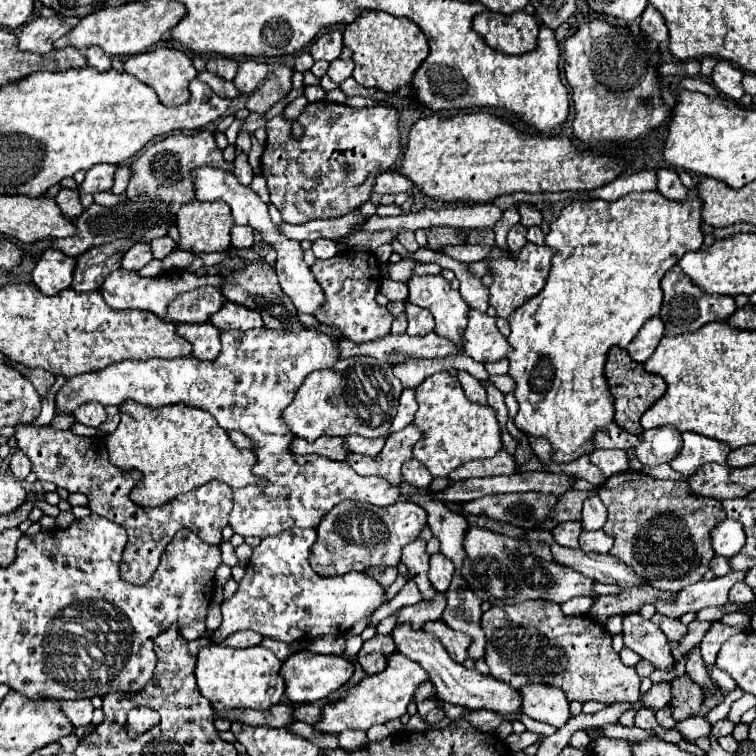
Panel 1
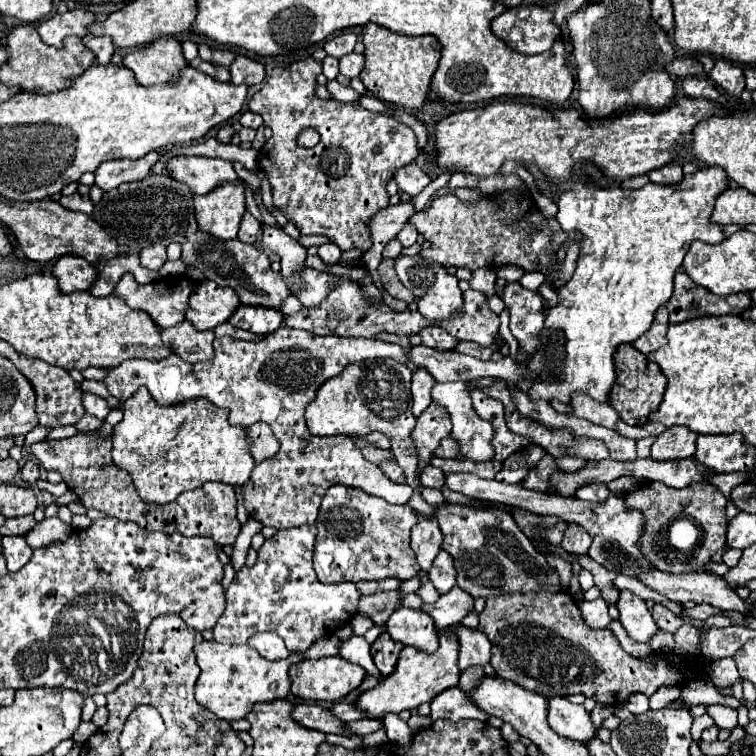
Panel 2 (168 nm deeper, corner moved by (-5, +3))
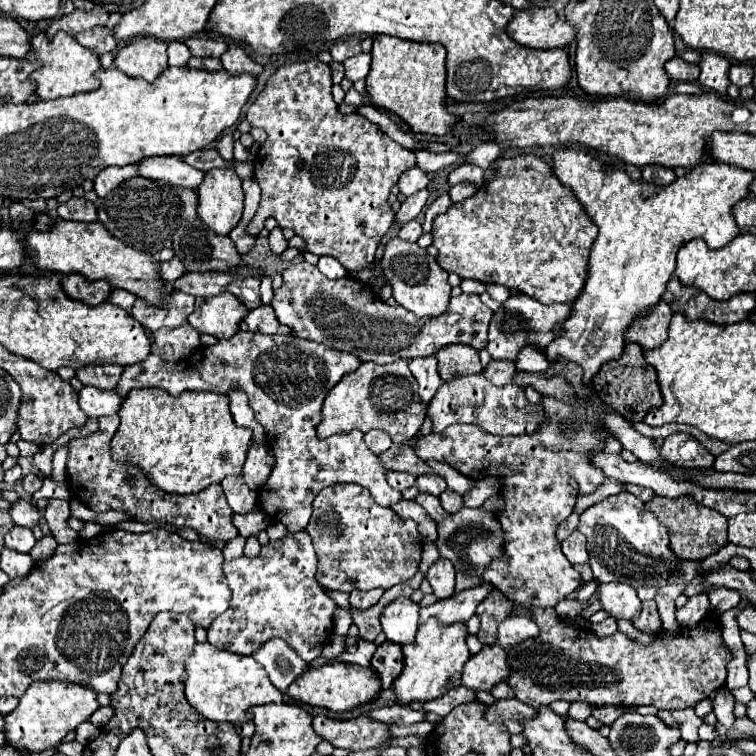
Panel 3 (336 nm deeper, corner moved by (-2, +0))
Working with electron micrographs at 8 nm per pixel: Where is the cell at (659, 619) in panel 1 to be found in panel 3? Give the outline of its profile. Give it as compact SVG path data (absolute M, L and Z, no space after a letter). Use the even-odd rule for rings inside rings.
M643 601L641 603L641 617L637 617L637 621L631 621L635 629L639 631L655 631L661 627L661 619L659 619L659 613L657 613L657 607L655 607L655 601Z

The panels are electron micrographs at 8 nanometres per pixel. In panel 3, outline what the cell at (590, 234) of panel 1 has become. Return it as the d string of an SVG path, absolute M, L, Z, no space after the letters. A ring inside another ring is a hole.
M561 147L553 153L555 175L573 189L585 211L599 227L599 235L591 247L589 279L581 295L573 303L573 315L565 319L563 333L547 347L545 355L551 363L577 363L585 371L585 381L591 383L605 361L621 357L627 327L647 309L655 307L665 293L665 285L675 271L677 251L691 239L703 239L711 249L725 247L741 231L733 217L733 207L749 195L753 173L725 163L701 163L683 177L677 177L669 187L649 185L647 181L631 179L625 169L613 169L591 157L583 149Z

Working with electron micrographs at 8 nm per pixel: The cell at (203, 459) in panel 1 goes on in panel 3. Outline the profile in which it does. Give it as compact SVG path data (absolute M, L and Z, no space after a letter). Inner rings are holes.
M133 389L119 417L121 425L111 439L111 457L139 465L151 483L167 493L199 493L227 475L241 473L251 443L251 431L233 423L229 399L207 391L169 397L163 389Z

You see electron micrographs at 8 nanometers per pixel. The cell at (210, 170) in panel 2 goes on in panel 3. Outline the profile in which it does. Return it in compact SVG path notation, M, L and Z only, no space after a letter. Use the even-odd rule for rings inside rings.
M149 157L137 163L137 175L189 189L197 189L205 177L203 171L189 167L181 157Z

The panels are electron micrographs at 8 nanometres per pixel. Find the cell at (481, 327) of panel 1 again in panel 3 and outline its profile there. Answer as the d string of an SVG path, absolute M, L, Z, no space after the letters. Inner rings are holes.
M305 261L289 265L283 271L283 285L273 293L271 307L275 309L279 323L291 327L297 337L303 337L303 339L309 339L315 343L323 343L337 351L353 353L363 363L371 361L377 365L393 363L397 359L431 357L437 353L437 349L443 349L453 343L465 343L465 345L471 345L477 351L481 351L487 345L487 327L493 317L493 311L481 303L479 295L461 293L459 297L453 297L449 301L449 309L445 313L441 313L441 317L417 319L413 313L409 313L403 307L389 307L385 301L381 301L375 295L375 291L371 291L369 283L353 279L351 275L347 275L343 279L327 279L315 265L309 265Z

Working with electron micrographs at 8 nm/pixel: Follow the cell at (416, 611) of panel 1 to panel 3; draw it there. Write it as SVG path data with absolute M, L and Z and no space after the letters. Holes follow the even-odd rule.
M485 583L485 585L477 585L473 589L461 591L455 597L449 599L441 599L431 607L423 607L421 615L419 615L419 623L425 623L429 617L437 617L441 619L441 623L449 625L449 623L457 623L457 621L467 621L471 615L475 615L477 605L493 591L493 585Z

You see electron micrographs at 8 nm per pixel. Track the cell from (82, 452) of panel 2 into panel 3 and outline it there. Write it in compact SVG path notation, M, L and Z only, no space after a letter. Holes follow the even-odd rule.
M119 415L99 417L99 429L83 439L73 439L69 443L67 473L71 485L71 497L93 509L95 513L105 511L127 511L137 521L143 523L171 523L177 527L191 527L211 541L229 541L237 537L237 529L231 523L233 509L229 509L221 485L209 485L195 495L169 495L161 493L147 477L137 469L137 465L125 465L111 459L111 437L119 427Z

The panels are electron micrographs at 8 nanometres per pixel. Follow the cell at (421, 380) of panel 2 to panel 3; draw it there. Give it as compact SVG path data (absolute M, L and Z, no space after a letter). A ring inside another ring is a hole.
M425 357L425 359L411 359L409 361L409 371L419 383L419 395L425 403L433 399L437 389L443 385L439 373L437 373L437 359L435 357Z

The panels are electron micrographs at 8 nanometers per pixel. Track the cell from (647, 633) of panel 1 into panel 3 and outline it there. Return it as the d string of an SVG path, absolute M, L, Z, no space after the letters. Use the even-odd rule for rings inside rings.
M625 583L597 585L597 595L601 607L615 619L633 619L641 611L641 601L631 585Z

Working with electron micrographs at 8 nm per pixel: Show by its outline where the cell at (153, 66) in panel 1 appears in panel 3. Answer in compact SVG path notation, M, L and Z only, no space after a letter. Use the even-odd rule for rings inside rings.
M137 37L115 53L113 63L129 77L155 81L155 77L167 67L167 43L151 37Z

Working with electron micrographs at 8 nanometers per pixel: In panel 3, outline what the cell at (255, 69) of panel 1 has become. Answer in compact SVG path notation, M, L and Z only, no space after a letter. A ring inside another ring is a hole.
M231 43L229 49L221 55L221 63L223 63L223 69L227 69L229 73L251 73L251 75L259 75L263 71L263 67L259 63L255 63L243 47Z

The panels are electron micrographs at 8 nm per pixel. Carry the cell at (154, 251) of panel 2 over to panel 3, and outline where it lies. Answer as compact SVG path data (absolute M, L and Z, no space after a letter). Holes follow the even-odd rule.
M173 257L171 261L161 263L161 277L163 277L163 281L175 281L177 277L185 275L185 271L187 269L181 265L181 259L177 259L177 257Z

